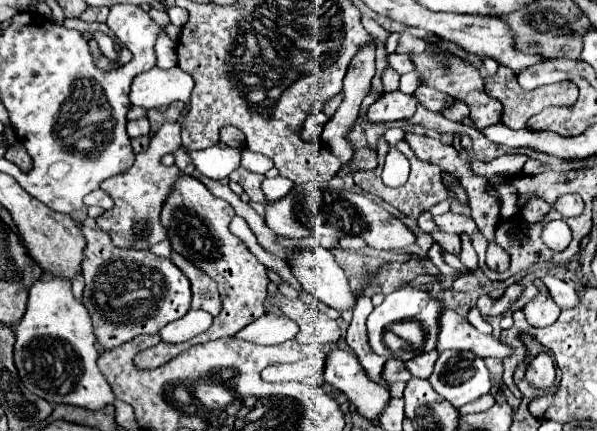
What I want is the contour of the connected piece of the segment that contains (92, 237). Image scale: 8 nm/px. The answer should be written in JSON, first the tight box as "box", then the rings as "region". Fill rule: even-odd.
{"box":[81,227,191,349],"region":[[[81,227],[81,231],[87,239],[83,305],[93,319],[93,329],[103,349],[113,349],[137,335],[159,333],[167,323],[189,311],[191,283],[169,259],[157,257],[151,251],[119,249],[111,243],[111,237],[99,229]]]}

